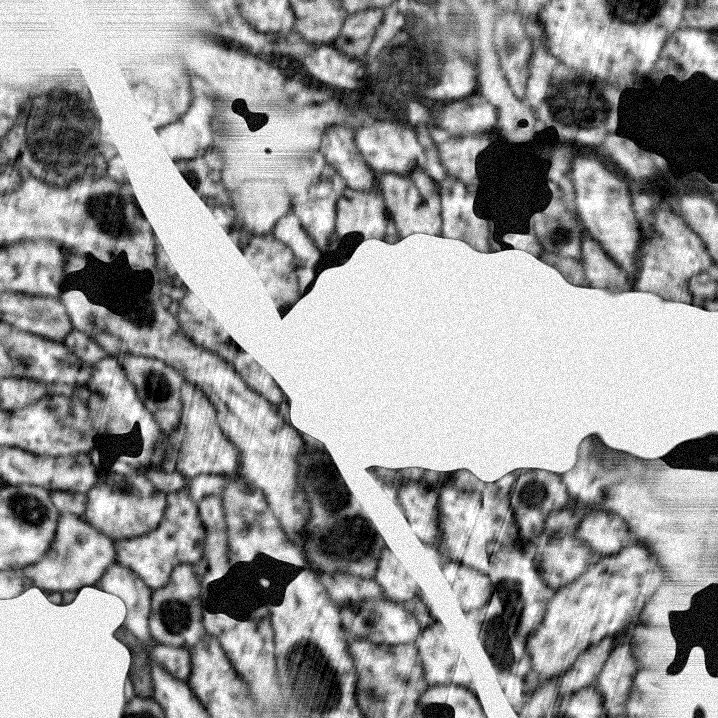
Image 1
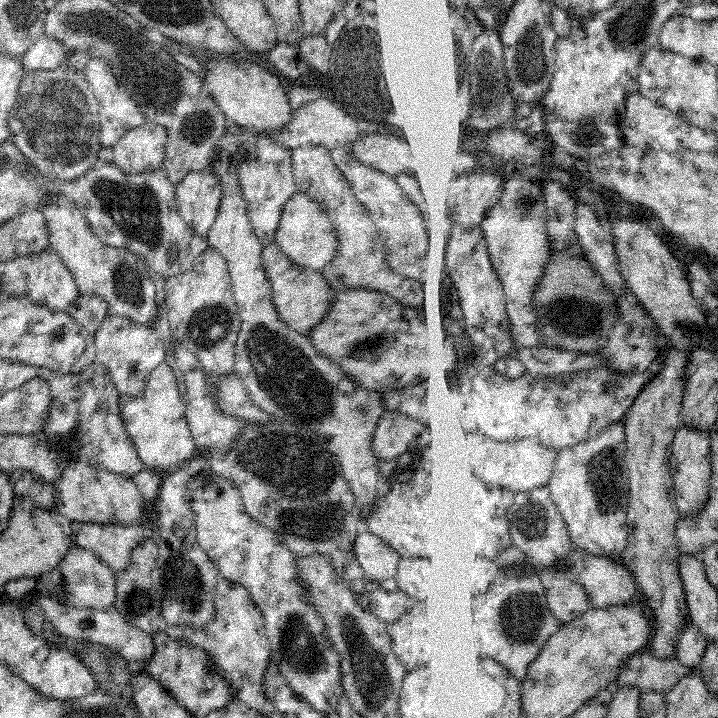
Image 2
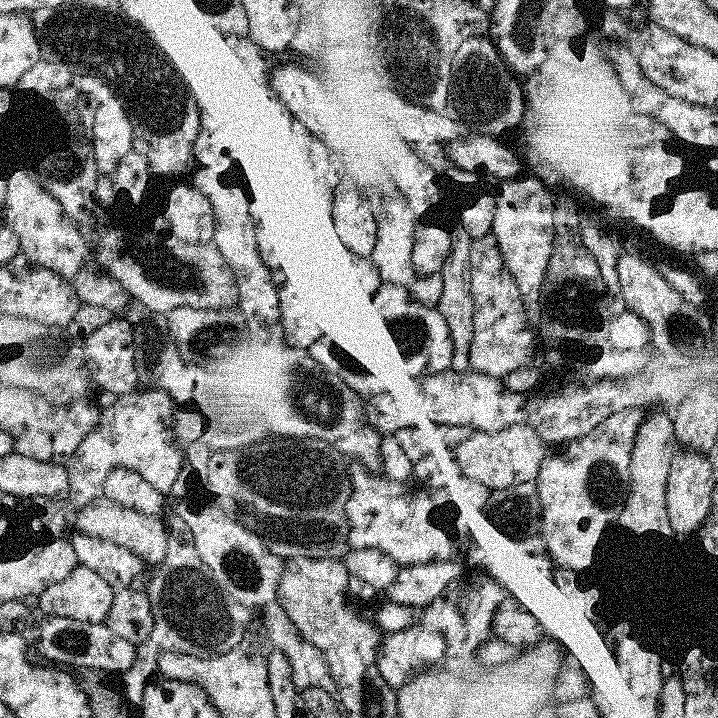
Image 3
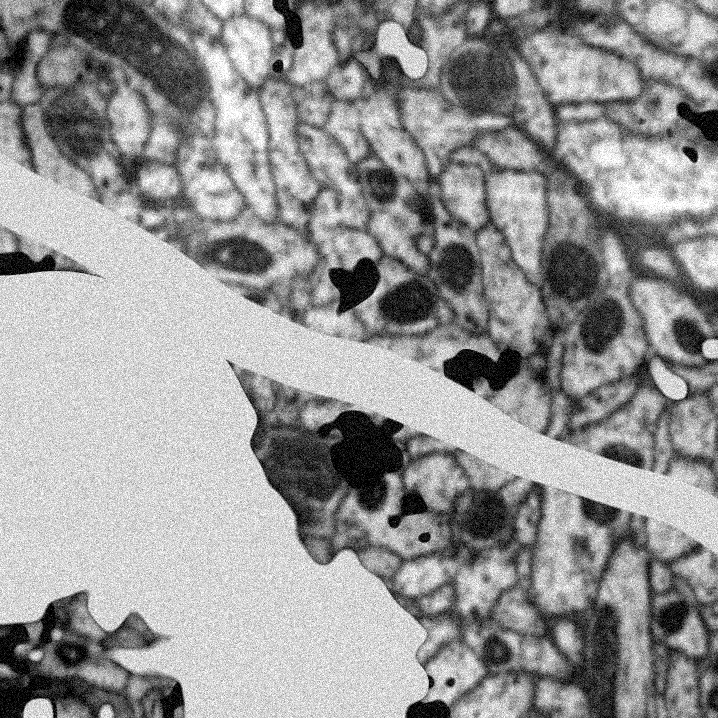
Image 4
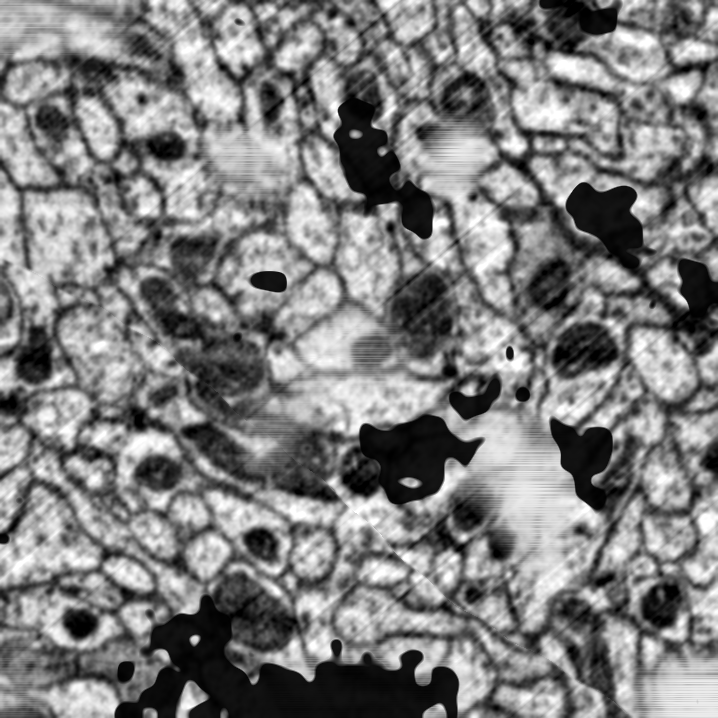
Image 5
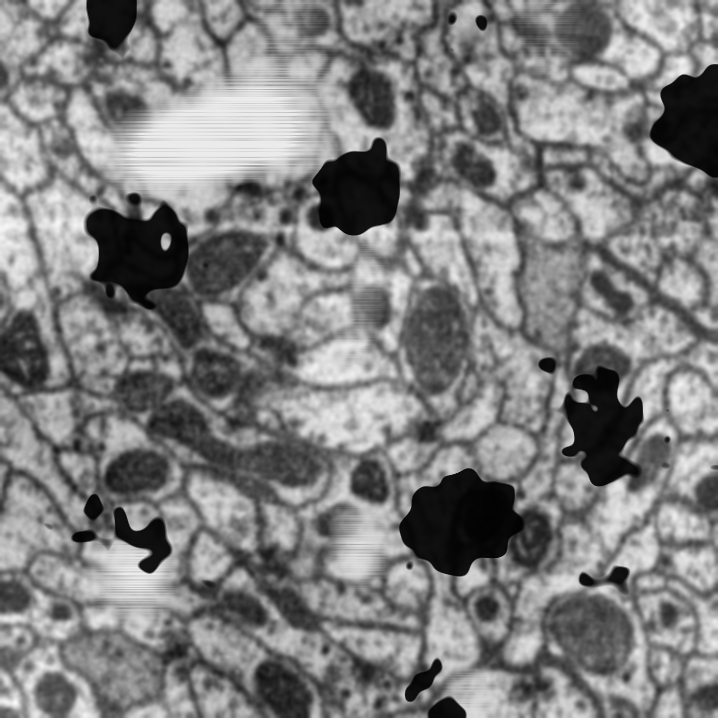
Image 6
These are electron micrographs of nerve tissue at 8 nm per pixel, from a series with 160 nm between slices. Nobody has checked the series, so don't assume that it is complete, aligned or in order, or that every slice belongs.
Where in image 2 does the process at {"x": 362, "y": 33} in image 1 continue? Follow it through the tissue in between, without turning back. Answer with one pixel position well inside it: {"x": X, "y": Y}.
{"x": 316, "y": 50}

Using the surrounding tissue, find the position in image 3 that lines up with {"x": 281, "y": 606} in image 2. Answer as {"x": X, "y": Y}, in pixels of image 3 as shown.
{"x": 288, "y": 619}

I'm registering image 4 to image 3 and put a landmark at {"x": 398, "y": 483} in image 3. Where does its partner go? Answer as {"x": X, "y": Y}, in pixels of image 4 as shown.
{"x": 399, "y": 483}

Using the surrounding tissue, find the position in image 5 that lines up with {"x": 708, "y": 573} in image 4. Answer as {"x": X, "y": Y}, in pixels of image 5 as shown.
{"x": 700, "y": 559}

